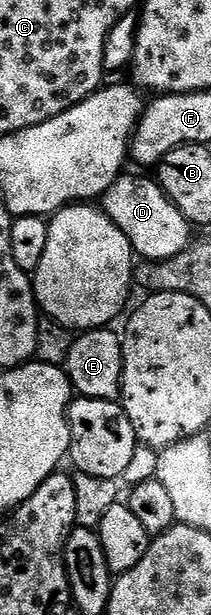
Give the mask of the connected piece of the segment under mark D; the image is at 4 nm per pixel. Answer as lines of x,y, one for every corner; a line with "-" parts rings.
122,174
115,183
110,186
105,195
100,197
100,207
119,226
131,242
134,253
142,261
152,262
155,260
166,260
175,258
175,254
189,247
194,239
194,225
190,224
156,179
129,176

